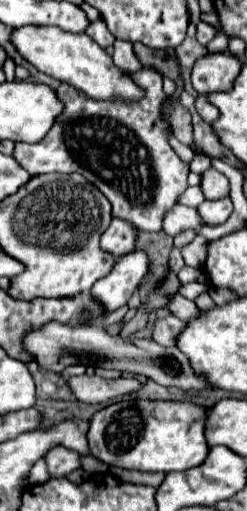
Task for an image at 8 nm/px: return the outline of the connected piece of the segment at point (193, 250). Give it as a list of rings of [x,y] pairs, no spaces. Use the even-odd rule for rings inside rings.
[[[198,235],[188,247],[184,247],[182,249],[182,255],[184,255],[186,265],[200,267],[204,263],[204,259],[206,259],[206,245],[208,245],[208,241]]]

